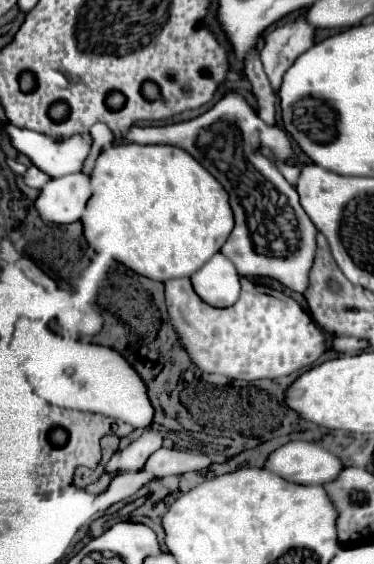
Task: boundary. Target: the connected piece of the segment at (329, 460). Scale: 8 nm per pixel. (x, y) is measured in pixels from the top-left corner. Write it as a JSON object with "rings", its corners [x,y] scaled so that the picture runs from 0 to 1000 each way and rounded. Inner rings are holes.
{"rings":[[[789,780],[725,801],[709,830],[783,858],[826,862],[869,858],[885,848],[901,848],[917,826],[896,805],[853,794],[848,787]]]}

